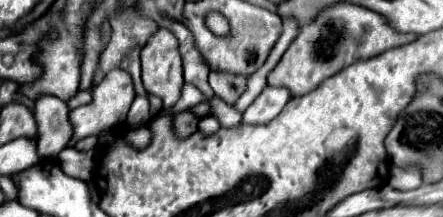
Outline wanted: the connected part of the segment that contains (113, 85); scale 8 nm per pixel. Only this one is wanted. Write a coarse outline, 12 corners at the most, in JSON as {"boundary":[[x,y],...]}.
{"boundary":[[122,69],[94,89],[94,101],[68,113],[70,147],[126,121],[136,97]]}

